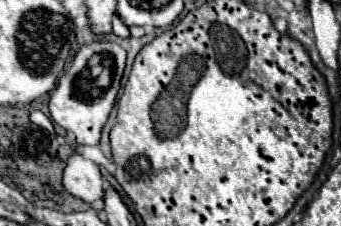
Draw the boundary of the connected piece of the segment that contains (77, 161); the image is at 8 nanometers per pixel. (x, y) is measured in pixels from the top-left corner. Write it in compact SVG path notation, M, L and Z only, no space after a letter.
M72 153L64 169L64 187L70 195L82 201L100 201L102 199L102 173L98 165L80 153Z

